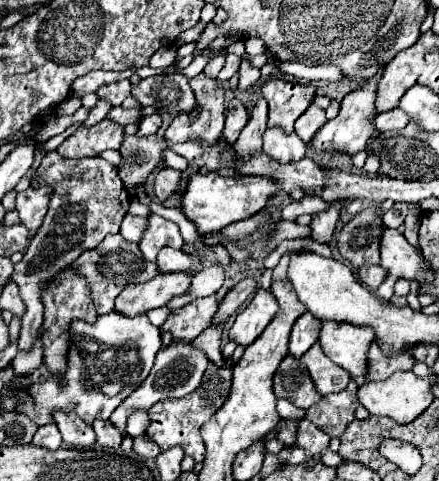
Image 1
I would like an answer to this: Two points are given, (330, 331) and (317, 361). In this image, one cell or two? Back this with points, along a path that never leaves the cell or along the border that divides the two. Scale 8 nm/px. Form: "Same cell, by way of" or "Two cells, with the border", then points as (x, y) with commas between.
Two cells, with the border (318, 342), (323, 352), (329, 357), (329, 360), (332, 360), (335, 364), (338, 364), (338, 367), (344, 368), (349, 372), (351, 378)

